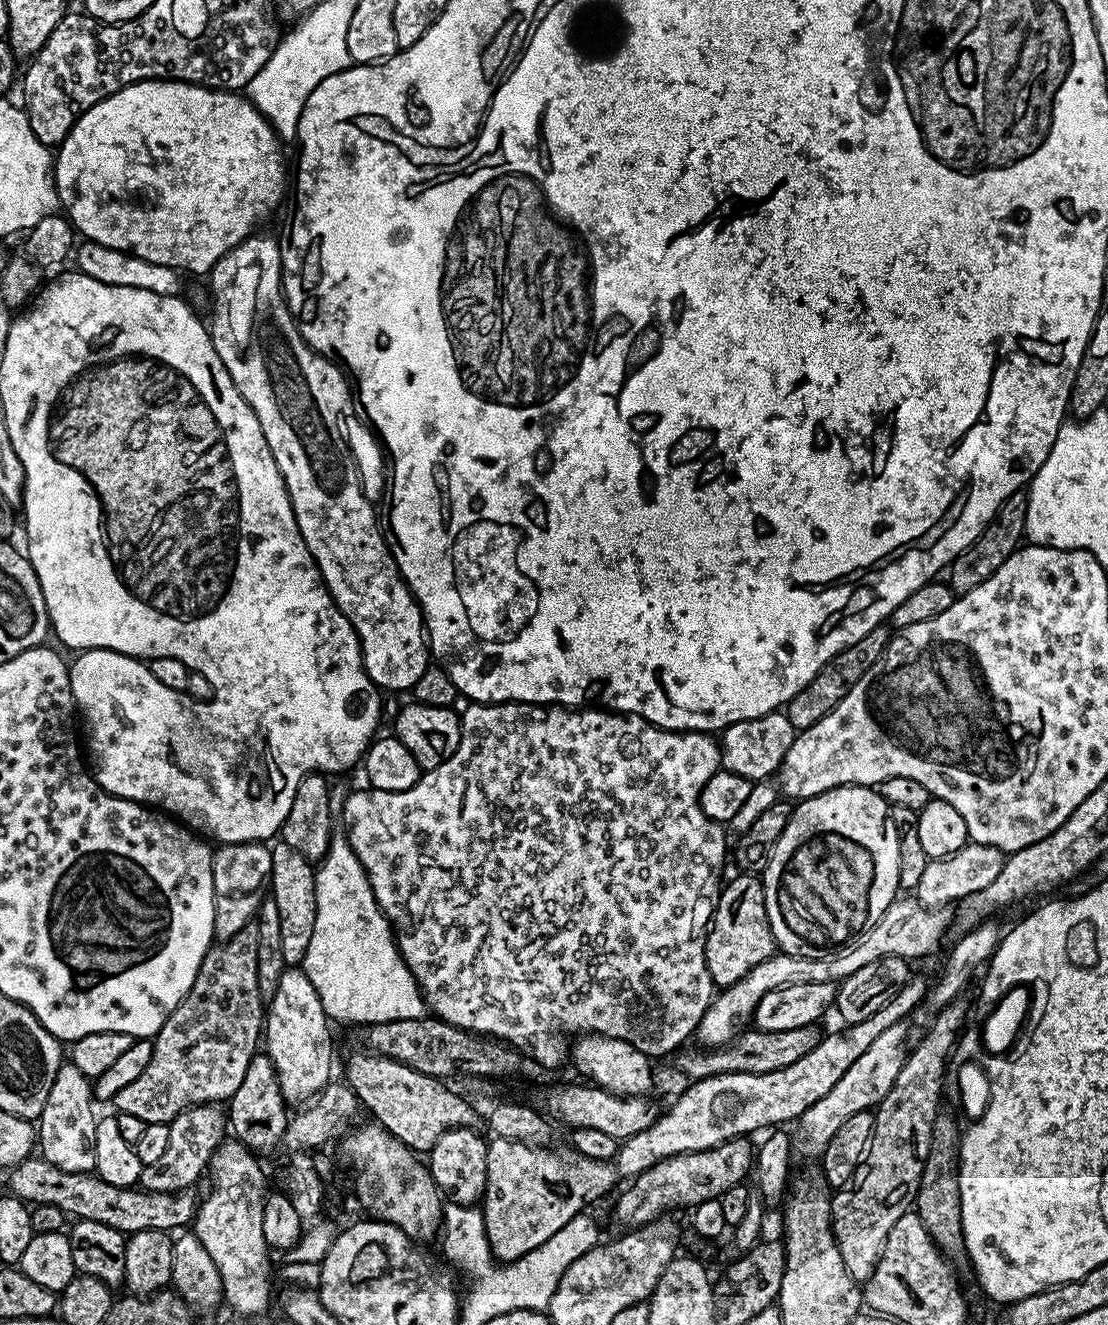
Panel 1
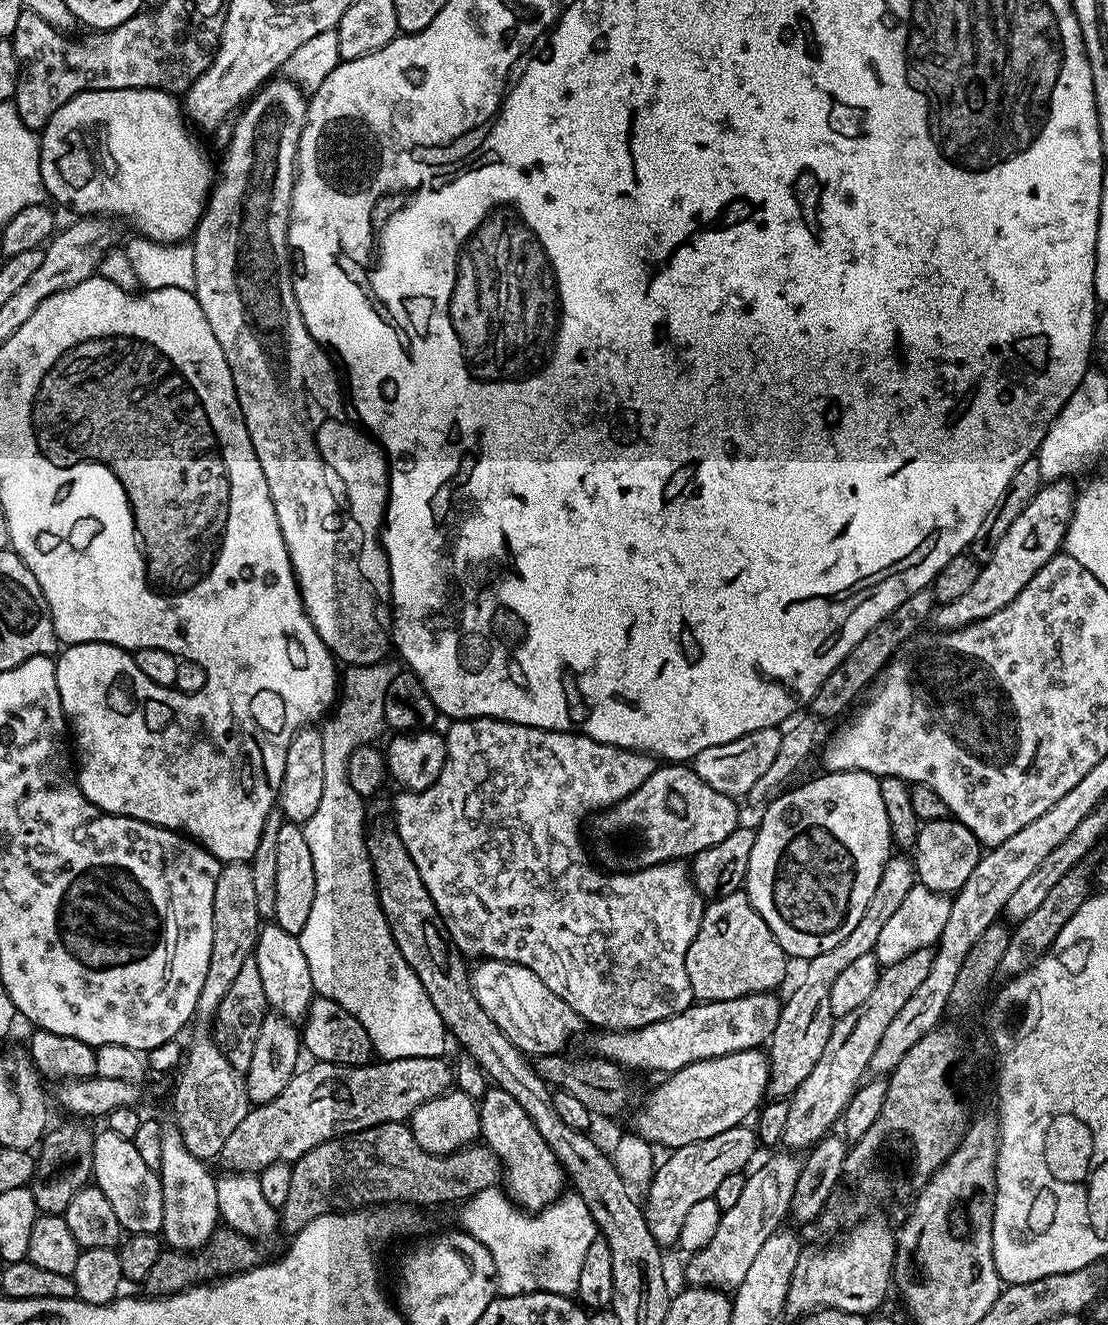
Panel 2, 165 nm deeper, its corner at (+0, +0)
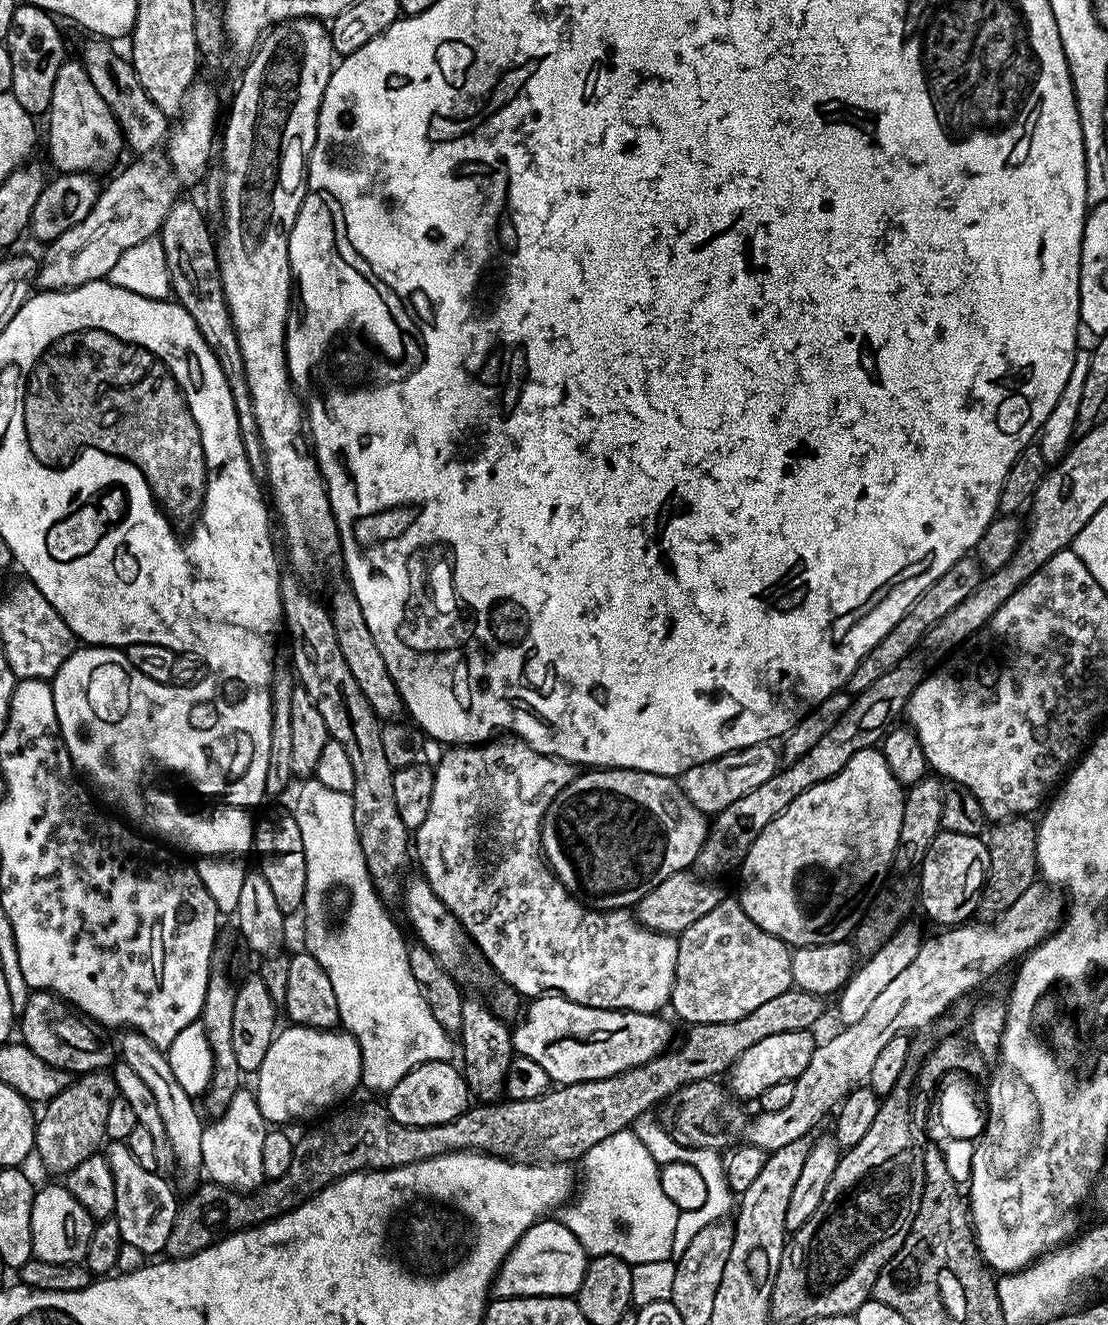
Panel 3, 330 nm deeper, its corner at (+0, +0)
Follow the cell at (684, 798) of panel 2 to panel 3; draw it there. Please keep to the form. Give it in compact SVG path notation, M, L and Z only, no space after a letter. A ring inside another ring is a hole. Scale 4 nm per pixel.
M633 768L584 770L576 775L569 784L562 786L562 790L558 790L554 802L550 802L540 823L540 851L544 853L544 858L547 860L549 868L552 869L552 873L558 878L558 882L562 882L562 886L566 886L566 890L575 900L583 902L587 907L598 912L613 912L619 908L628 910L639 900L646 898L646 894L650 894L650 890L654 890L654 886L658 886L658 882L666 882L666 878L670 878L670 874L678 874L695 865L698 854L708 837L709 827L709 817L700 812L698 806L694 806L694 802L690 802L690 798L686 798L686 794L673 777L639 772Z

